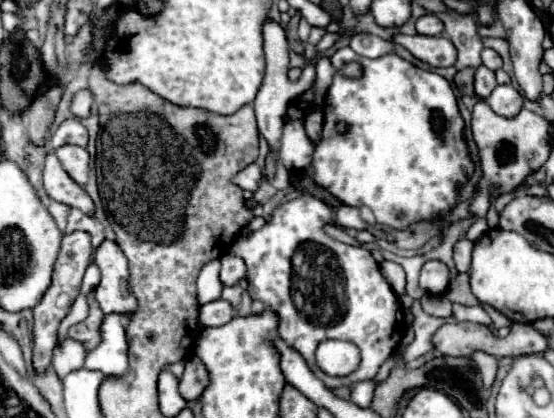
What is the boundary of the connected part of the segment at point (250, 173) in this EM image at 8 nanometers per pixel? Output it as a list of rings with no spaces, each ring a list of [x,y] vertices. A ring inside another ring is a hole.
[[[249,164],[235,176],[235,184],[241,186],[241,190],[251,190],[255,192],[261,182],[261,166],[259,164]]]

